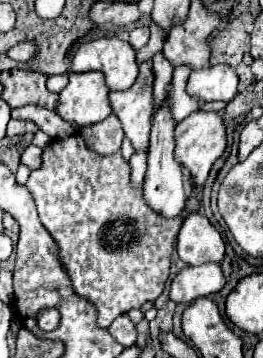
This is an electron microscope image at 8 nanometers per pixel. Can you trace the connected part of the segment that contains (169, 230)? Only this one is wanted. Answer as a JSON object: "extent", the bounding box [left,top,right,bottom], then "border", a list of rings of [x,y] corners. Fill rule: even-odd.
{"extent":[26,134,198,328],"border":[[[80,134],[52,142],[52,146],[44,150],[42,166],[30,174],[26,188],[36,202],[40,222],[60,248],[60,262],[72,280],[76,296],[94,304],[98,312],[96,322],[100,328],[108,328],[116,316],[126,314],[132,308],[142,308],[146,300],[156,300],[162,294],[170,272],[172,242],[178,234],[180,222],[188,210],[198,208],[198,202],[190,198],[182,216],[174,220],[158,216],[144,202],[142,188],[134,190],[130,186],[130,166],[122,160],[122,154],[116,152],[110,156],[100,156],[88,150]]]}

